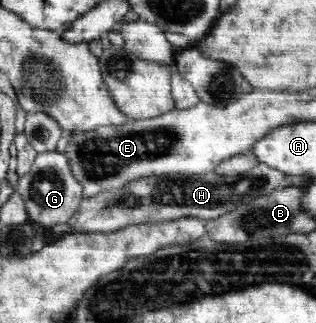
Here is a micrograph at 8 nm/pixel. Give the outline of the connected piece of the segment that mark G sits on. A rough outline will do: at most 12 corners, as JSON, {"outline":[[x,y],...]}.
{"outline":[[63,152],[38,153],[17,180],[29,222],[68,222],[83,185]]}

